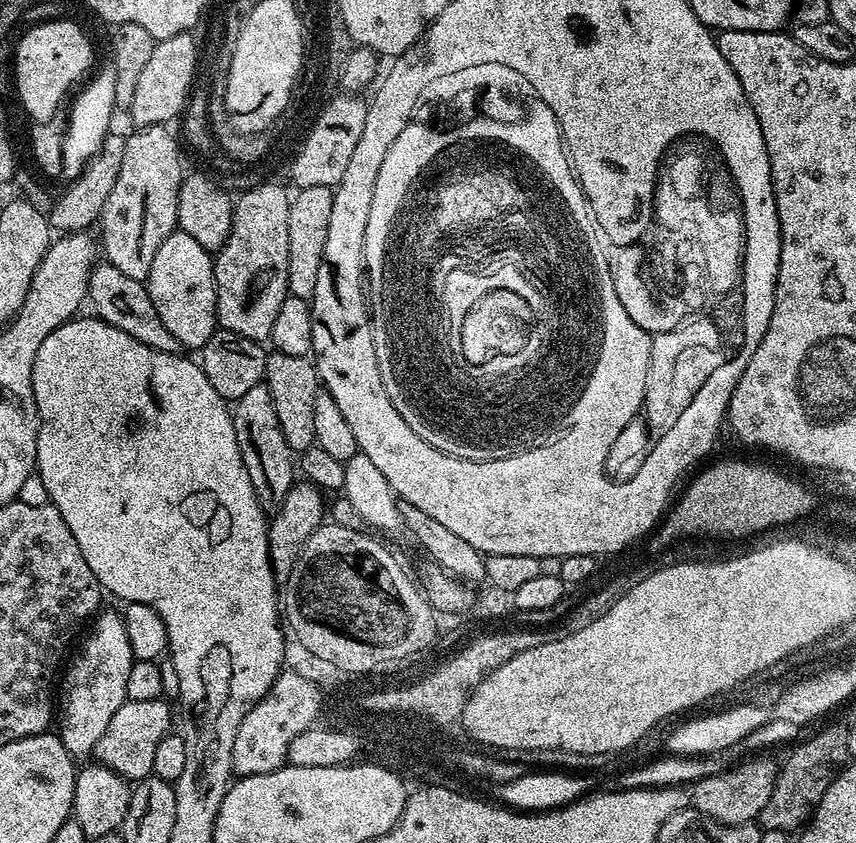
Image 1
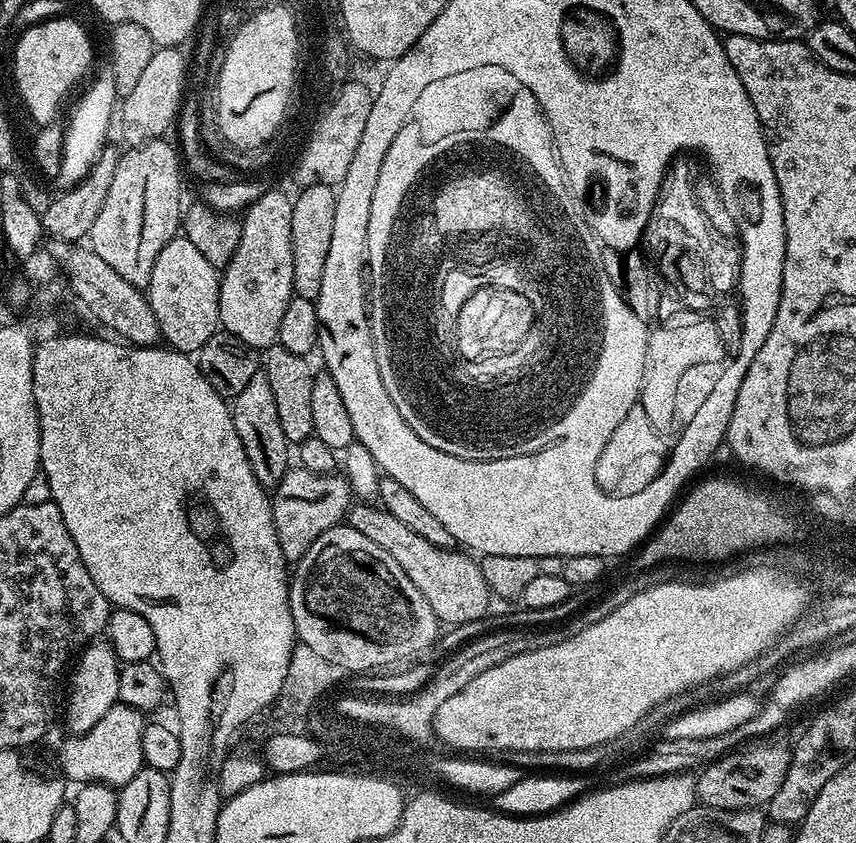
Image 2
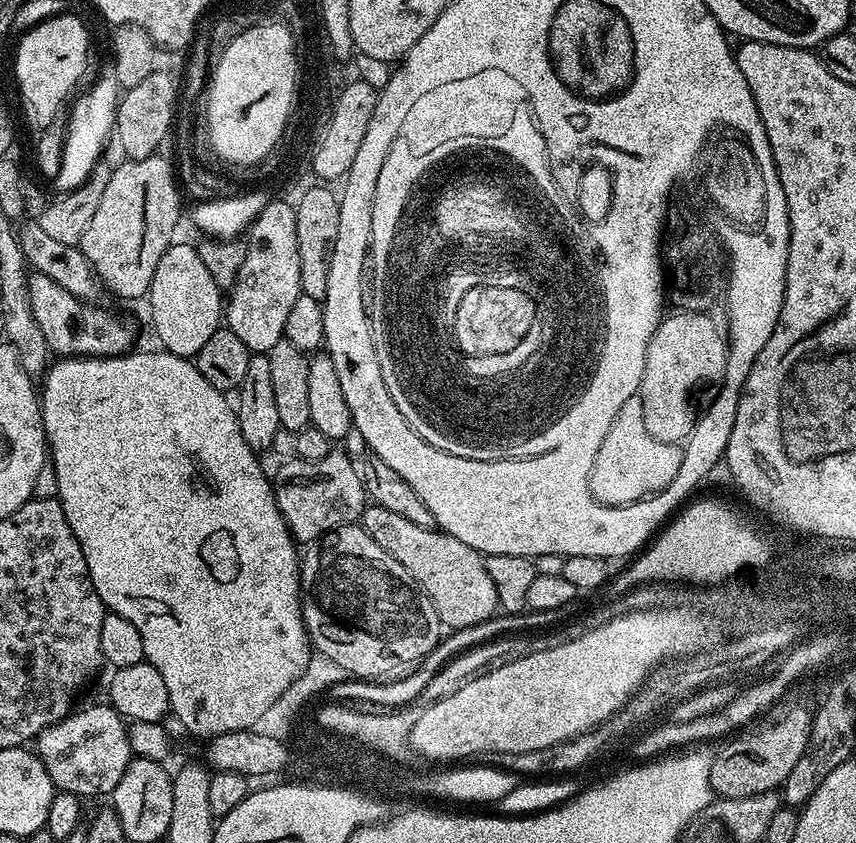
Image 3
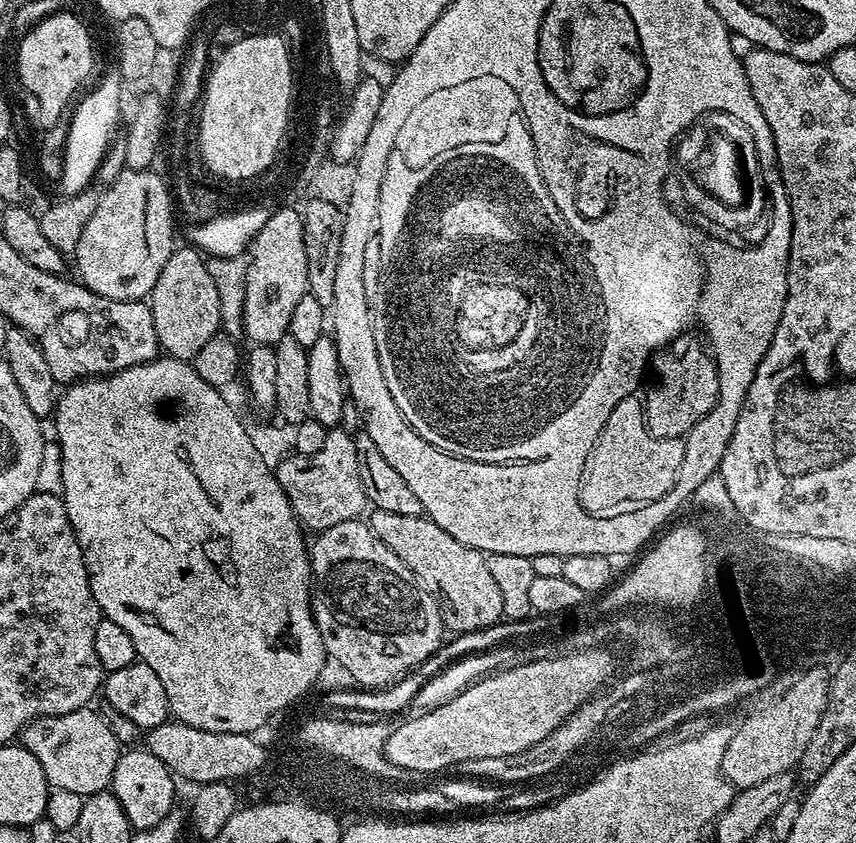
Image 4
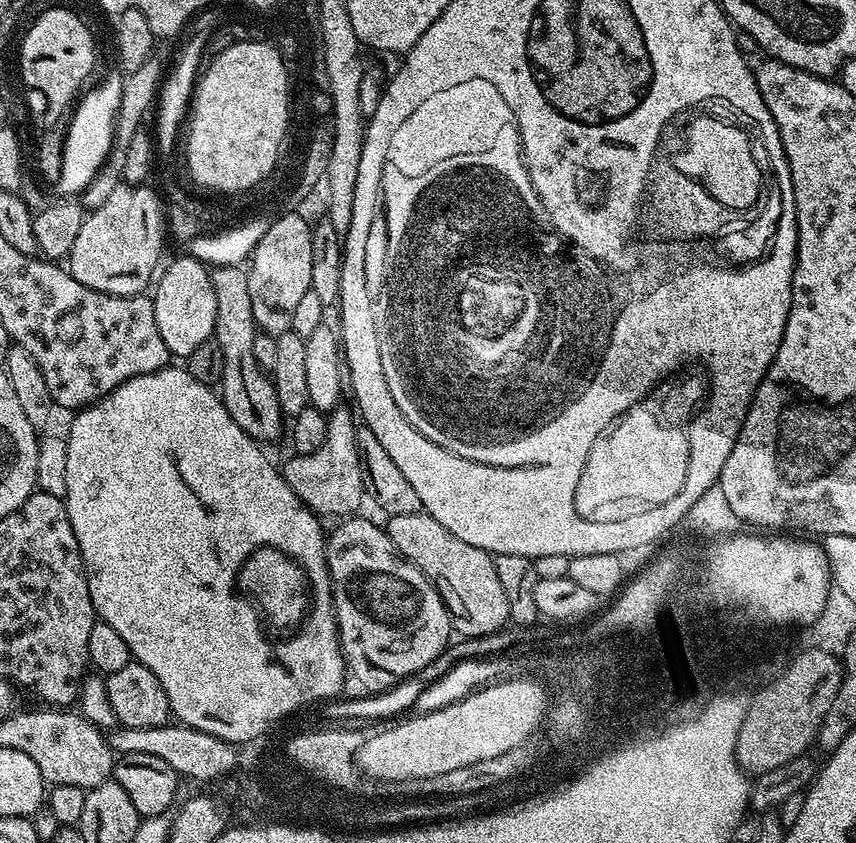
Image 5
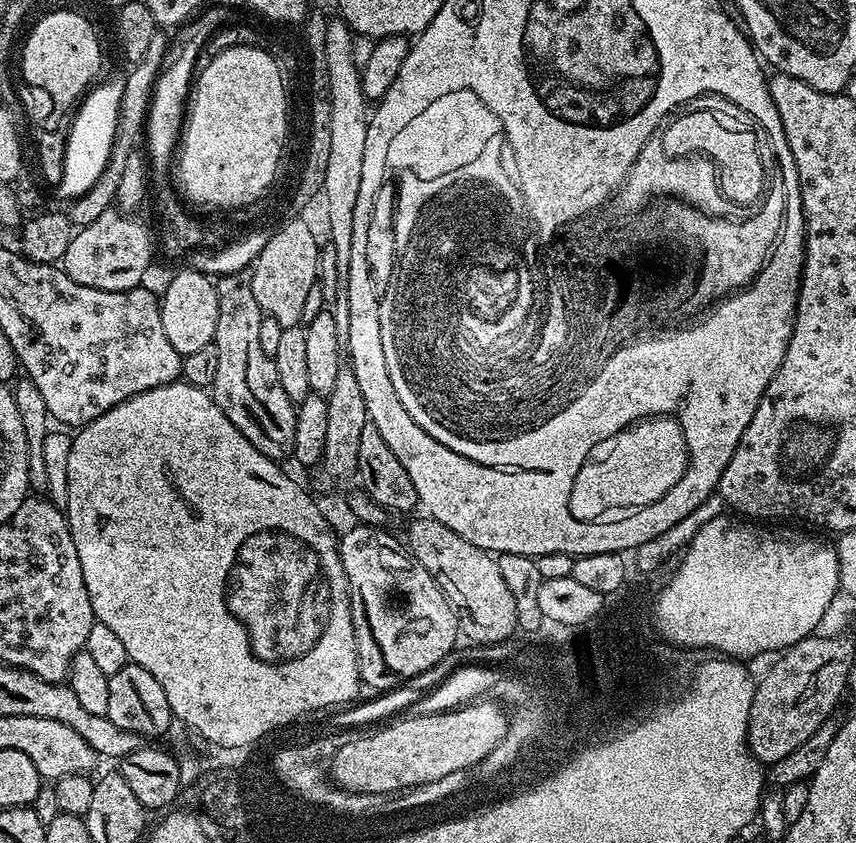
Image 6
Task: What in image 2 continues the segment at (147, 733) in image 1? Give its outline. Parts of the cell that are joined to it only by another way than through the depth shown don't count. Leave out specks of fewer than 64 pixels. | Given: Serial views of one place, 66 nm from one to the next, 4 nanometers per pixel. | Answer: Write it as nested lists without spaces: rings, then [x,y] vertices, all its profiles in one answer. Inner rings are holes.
[[[117,702],[113,708],[106,710],[88,732],[65,735],[60,744],[59,771],[65,781],[73,785],[109,784],[111,788],[122,789],[138,770],[145,767],[142,752],[142,734],[146,723],[145,713]]]

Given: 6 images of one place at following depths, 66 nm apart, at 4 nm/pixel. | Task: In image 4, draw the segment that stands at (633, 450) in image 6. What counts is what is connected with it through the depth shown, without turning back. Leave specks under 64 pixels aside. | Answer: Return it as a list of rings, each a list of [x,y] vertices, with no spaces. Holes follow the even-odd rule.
[[[631,395],[618,402],[607,422],[601,425],[600,435],[584,460],[580,476],[580,504],[589,512],[591,508],[602,508],[622,498],[654,498],[662,494],[672,480],[677,480],[685,461],[687,445],[683,439],[660,439],[649,430],[644,418],[644,408]]]

